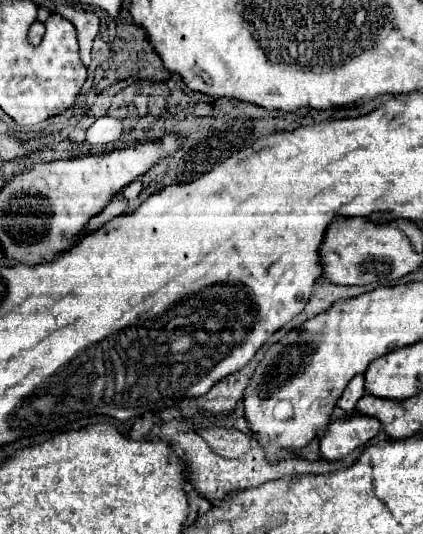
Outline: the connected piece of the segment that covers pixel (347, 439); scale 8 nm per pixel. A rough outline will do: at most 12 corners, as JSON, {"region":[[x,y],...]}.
{"region":[[350,414],[320,438],[326,460],[338,460],[380,432],[372,416]]}

